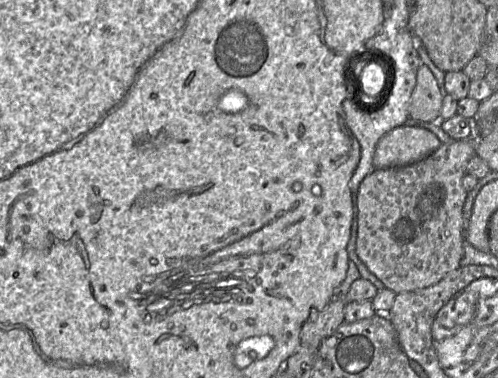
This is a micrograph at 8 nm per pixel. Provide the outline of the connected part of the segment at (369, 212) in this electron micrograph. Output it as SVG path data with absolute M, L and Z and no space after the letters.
M473 135L467 139L441 144L438 149L413 164L375 169L362 180L357 193L358 236L356 252L368 270L384 284L385 288L396 294L427 288L438 283L447 274L460 267L460 260L463 256L463 242L465 240L463 234L463 206L468 193L462 185L462 179L466 174L467 163L474 155L476 155L476 136Z

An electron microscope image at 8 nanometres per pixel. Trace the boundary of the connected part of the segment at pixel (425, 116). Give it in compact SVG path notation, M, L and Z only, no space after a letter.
M421 63L409 105L409 118L423 122L438 122L442 102L443 94L435 76L425 64Z

